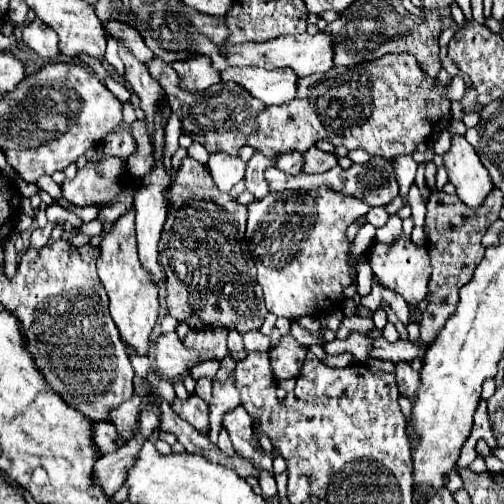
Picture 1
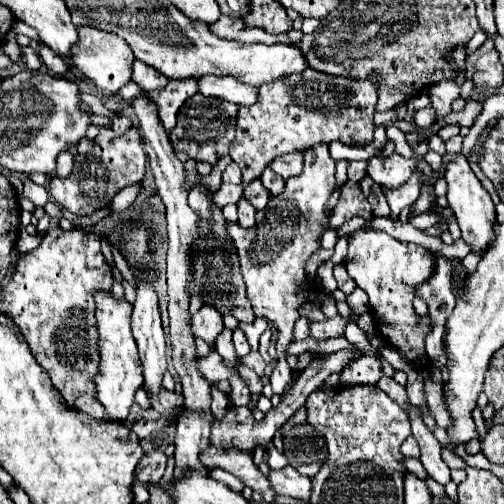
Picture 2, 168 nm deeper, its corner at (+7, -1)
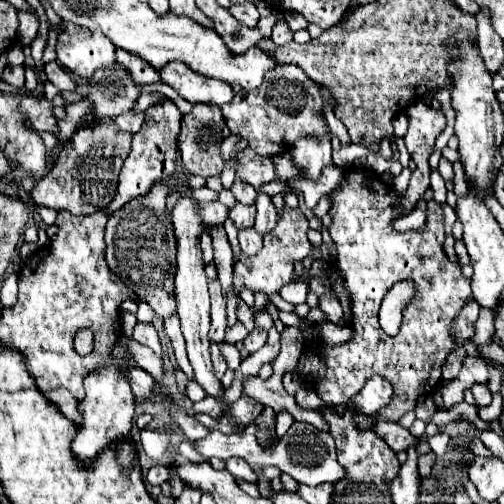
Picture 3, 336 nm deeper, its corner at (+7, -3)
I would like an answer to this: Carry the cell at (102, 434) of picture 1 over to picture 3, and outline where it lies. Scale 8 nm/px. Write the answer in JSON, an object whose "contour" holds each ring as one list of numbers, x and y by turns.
{"contour":[[240,398,238,402,230,404,230,410,224,412,220,418,212,418,208,414,196,414,194,418,198,422,202,422,210,430,220,430,224,434,232,434,232,432,240,432,262,410,264,410,262,404,256,404,252,400,246,400,246,398]]}

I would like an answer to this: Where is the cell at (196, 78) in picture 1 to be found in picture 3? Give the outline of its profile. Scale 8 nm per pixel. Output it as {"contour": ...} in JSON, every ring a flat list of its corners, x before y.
{"contour":[[162,98,160,102,150,106,150,110,146,110,146,120,144,120,140,132,134,134,132,150,130,150,128,158,124,160,124,166,120,172,116,198,112,200,112,206,108,206,108,210,122,208,128,200,146,194,156,180,168,178,176,172,176,162,180,158,180,150,178,150,180,120,182,120,182,114,170,98]]}

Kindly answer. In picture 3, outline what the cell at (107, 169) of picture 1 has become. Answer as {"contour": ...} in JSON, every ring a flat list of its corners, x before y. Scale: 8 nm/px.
{"contour":[[90,124,78,128,72,136,72,144,60,152,52,170,38,180,36,188,30,192,36,204,68,210,74,216,90,216,98,210,104,210,116,196,116,182,124,158,128,156,132,142,130,132,118,132,110,124]]}

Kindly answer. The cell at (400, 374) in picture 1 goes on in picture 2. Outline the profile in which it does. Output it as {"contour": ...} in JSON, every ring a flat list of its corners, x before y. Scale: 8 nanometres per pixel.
{"contour":[[410,408,410,424,412,424,412,436,416,438,418,446,420,446,420,462,424,464,428,476,432,476,438,484,446,486,450,482,450,468,444,464,442,456,440,456,440,442,434,438,434,434,424,426,422,416,418,412,418,408]]}

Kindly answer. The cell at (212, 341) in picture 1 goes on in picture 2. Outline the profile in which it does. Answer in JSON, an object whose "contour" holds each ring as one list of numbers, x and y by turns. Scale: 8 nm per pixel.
{"contour":[[204,304,192,316,192,330,194,330,194,336,206,340,208,344,214,344,216,336,224,330,222,314,218,312,218,308,212,308,210,304]]}

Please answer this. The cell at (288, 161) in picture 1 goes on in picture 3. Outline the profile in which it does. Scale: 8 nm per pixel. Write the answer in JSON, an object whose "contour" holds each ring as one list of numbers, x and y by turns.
{"contour":[[258,190,258,196,256,196,256,230,264,236,266,232,270,232,274,226,276,226,276,206,272,202,272,196,266,194,266,192,260,192]]}

